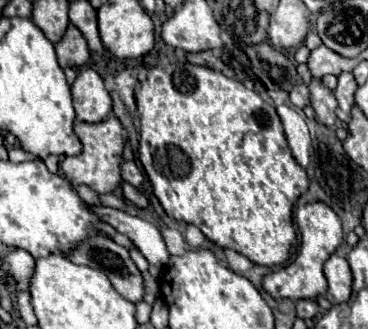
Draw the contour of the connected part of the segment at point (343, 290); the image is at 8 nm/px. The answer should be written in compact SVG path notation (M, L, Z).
M332 255L324 263L324 275L328 279L328 301L330 303L344 303L350 299L352 293L352 271L344 257Z

